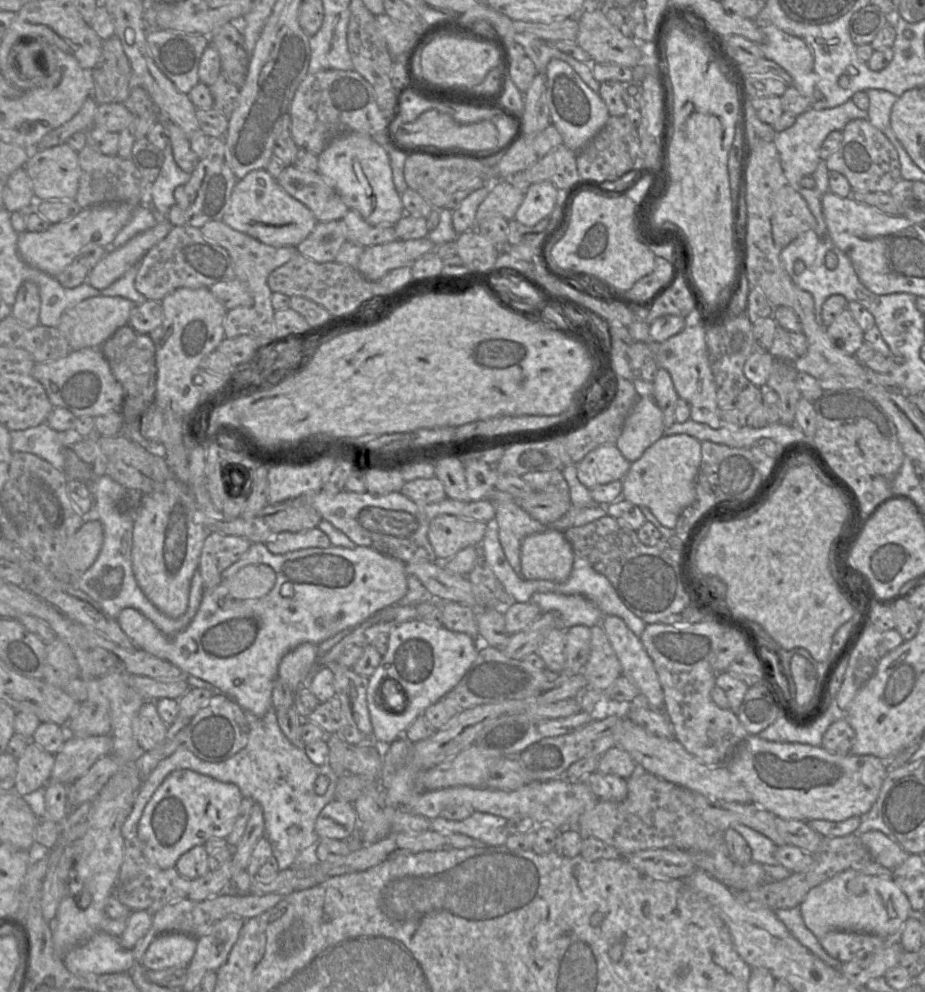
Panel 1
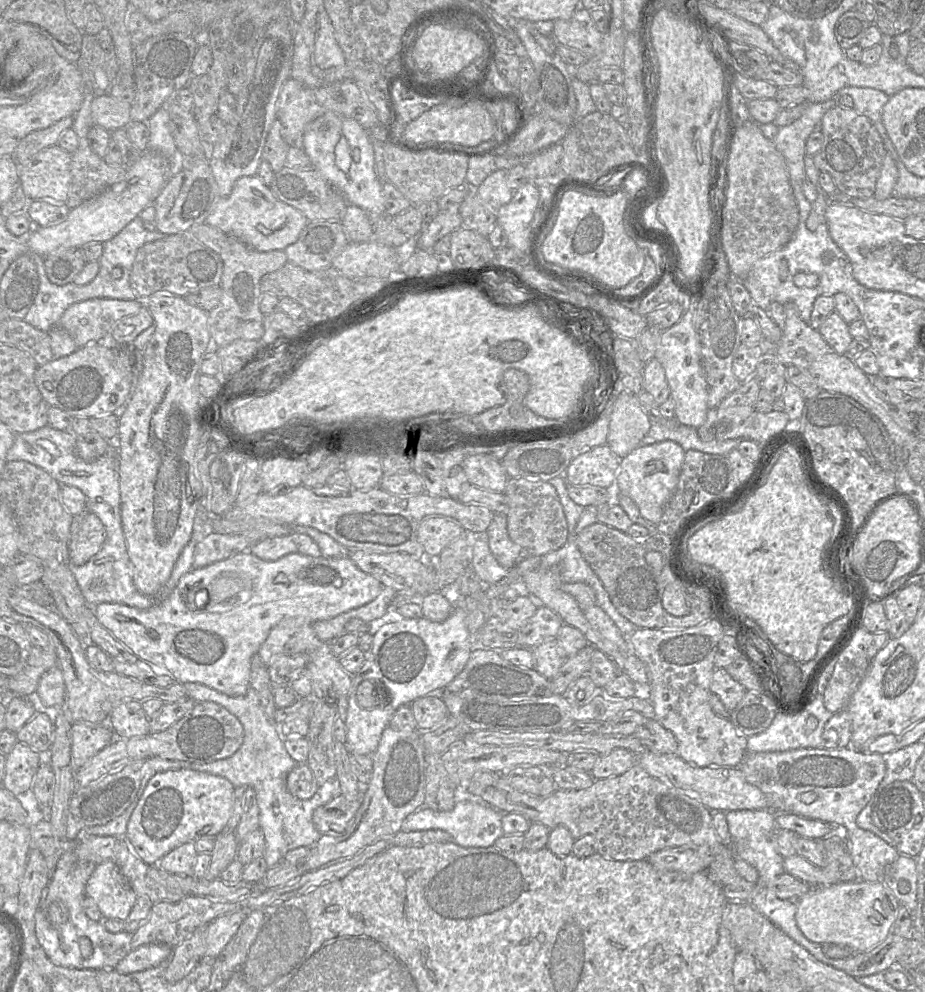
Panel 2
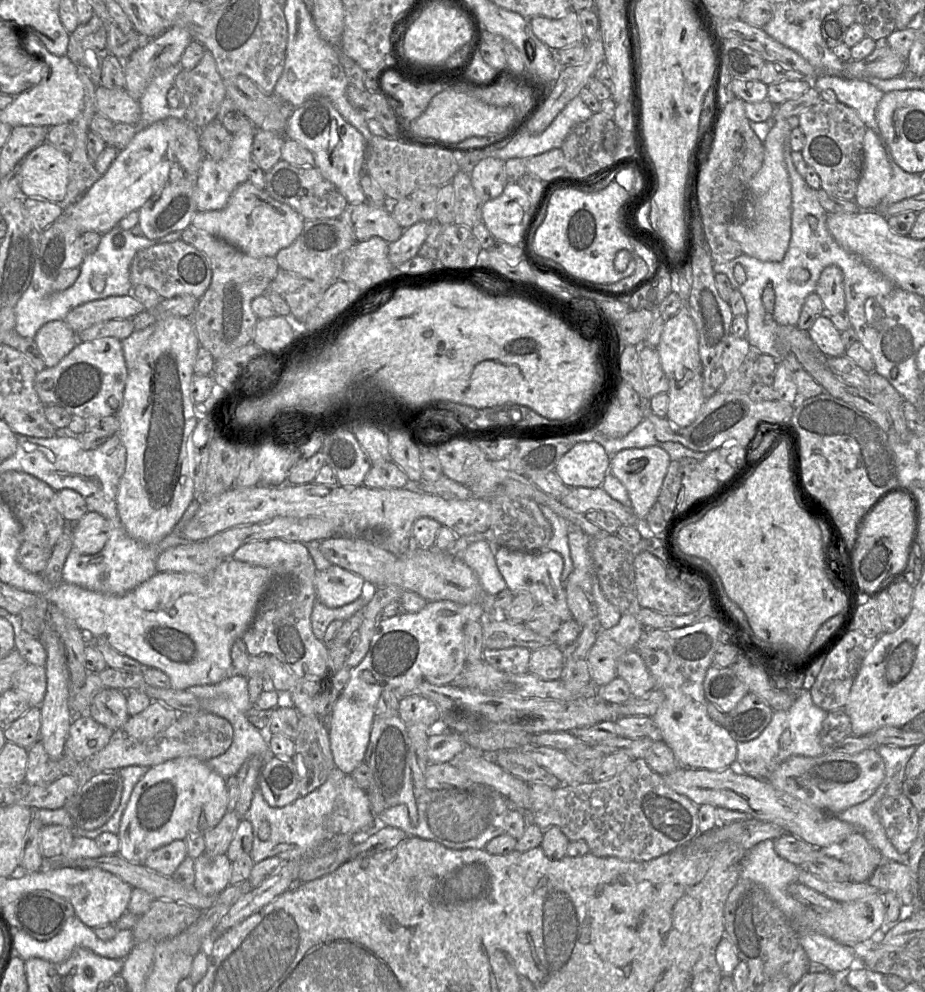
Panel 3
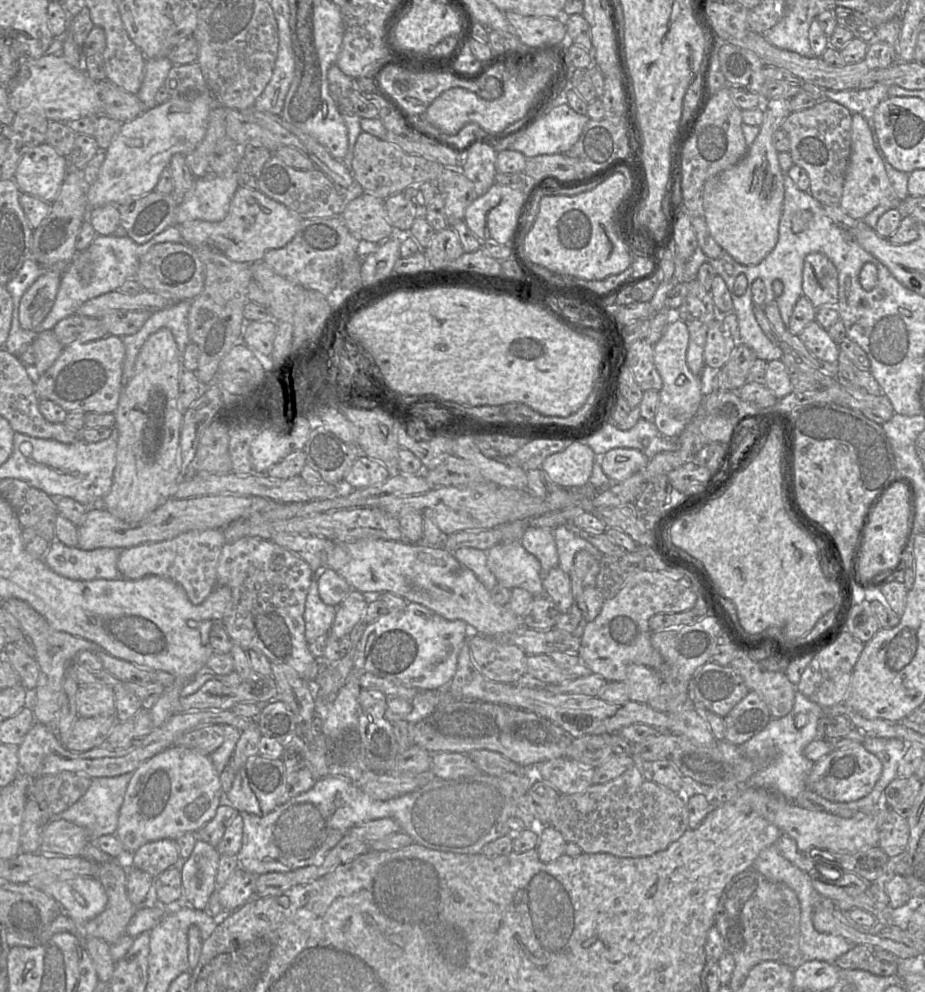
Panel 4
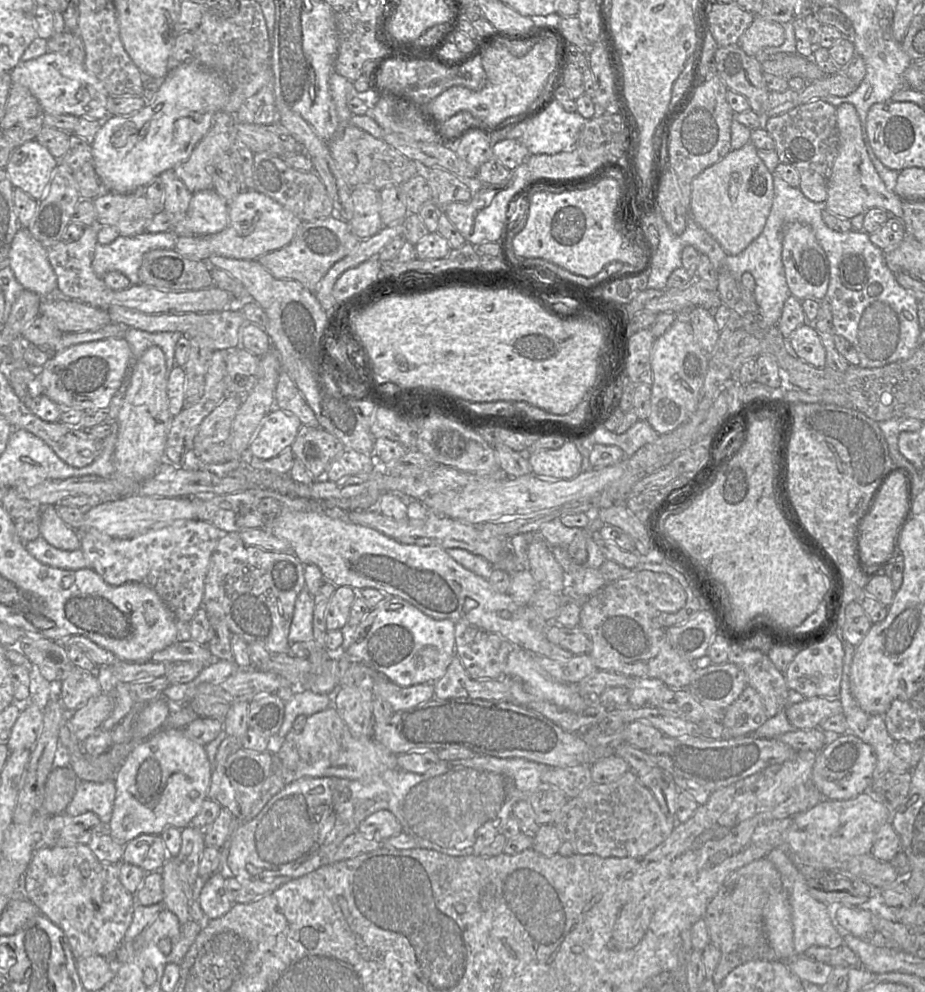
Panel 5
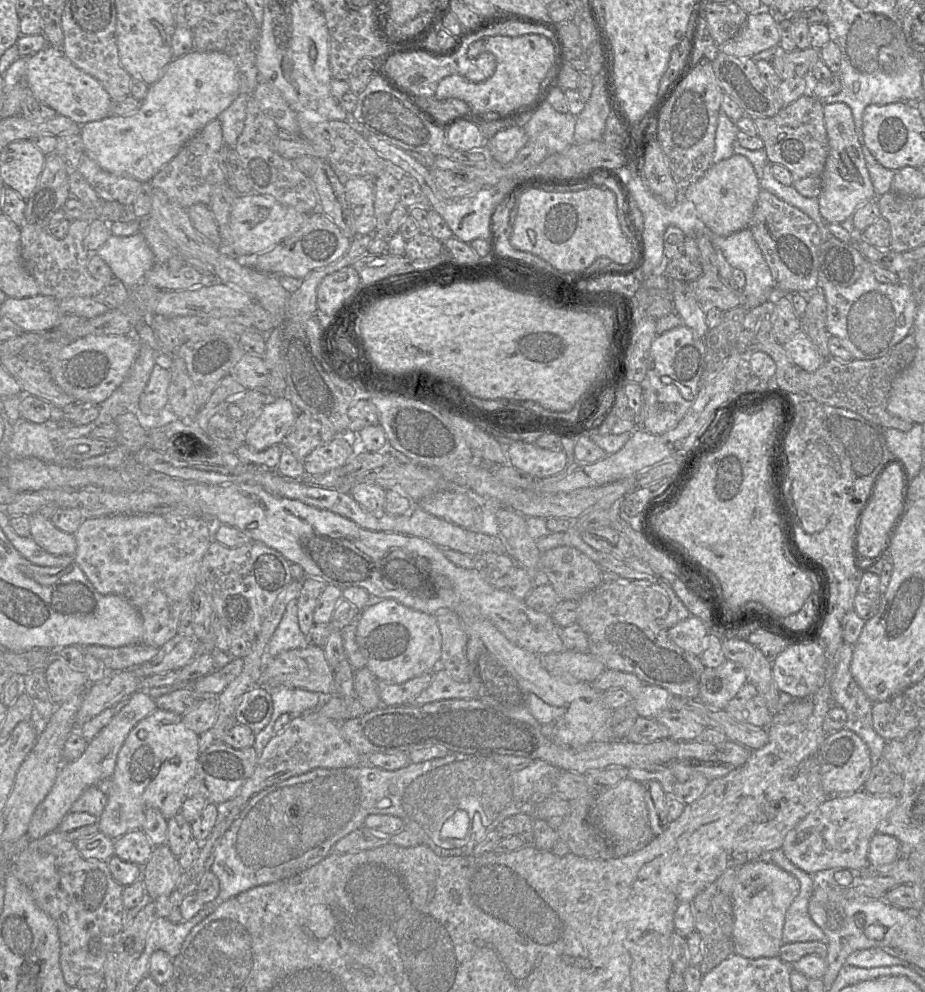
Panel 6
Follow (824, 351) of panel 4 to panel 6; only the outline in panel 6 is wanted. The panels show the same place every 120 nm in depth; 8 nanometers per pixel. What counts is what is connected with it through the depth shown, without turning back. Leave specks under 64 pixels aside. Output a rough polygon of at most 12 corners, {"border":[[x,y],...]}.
{"border":[[802,330],[784,348],[794,364],[816,371],[826,360]]}

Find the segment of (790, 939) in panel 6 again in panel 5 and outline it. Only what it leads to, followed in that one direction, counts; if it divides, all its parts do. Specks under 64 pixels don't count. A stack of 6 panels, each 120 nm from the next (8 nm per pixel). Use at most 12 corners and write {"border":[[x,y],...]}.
{"border":[[786,849],[765,858],[788,892],[795,957],[836,948],[850,933],[810,894]]}

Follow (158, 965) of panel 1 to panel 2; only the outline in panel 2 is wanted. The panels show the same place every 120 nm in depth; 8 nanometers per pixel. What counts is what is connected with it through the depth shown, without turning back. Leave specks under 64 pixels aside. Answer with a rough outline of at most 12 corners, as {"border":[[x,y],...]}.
{"border":[[147,944],[132,949],[115,966],[132,974],[167,962],[173,948]]}

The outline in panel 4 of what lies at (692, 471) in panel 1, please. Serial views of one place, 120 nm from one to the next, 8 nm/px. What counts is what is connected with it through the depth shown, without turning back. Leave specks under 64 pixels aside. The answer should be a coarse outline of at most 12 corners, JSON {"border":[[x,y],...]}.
{"border":[[614,448],[601,468],[611,483],[620,483],[644,468],[639,450]]}

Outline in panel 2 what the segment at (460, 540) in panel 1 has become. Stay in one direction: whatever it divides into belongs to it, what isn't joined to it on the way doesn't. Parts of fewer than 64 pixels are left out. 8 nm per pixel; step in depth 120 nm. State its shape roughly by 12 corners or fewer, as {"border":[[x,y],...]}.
{"border":[[431,516],[417,539],[426,555],[438,557],[464,533],[456,520]]}

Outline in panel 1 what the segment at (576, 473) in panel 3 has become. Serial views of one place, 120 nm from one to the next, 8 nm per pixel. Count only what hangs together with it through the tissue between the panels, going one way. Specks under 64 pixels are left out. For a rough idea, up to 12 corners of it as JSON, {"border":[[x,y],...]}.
{"border":[[616,445],[577,465],[588,489],[622,480],[631,463]]}

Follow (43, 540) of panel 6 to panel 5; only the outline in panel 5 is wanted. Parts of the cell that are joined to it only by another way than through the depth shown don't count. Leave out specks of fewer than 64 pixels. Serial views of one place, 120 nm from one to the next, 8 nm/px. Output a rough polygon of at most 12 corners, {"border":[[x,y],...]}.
{"border":[[43,506],[40,536],[65,551],[80,548],[80,533]]}

